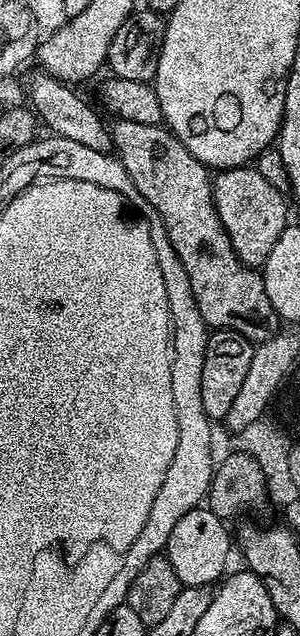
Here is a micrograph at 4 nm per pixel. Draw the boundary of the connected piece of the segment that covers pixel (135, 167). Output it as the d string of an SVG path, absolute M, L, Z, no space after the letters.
M118 119L115 124L110 127L113 154L132 177L132 185L140 189L140 197L160 213L160 221L168 229L168 241L172 241L172 249L176 249L176 257L180 257L180 265L192 281L192 297L196 297L207 327L235 331L255 345L269 339L279 326L278 314L268 301L261 274L242 263L232 249L216 213L211 172L165 126L140 125L140 121L127 119Z

